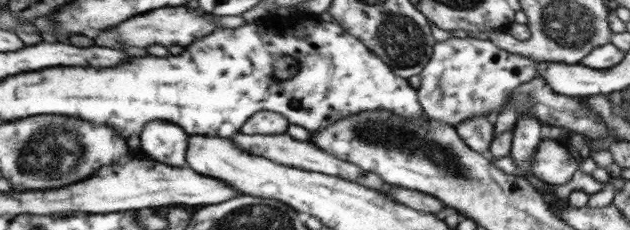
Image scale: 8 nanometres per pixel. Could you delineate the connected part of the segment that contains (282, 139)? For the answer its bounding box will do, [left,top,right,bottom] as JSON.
[231,134,392,192]

